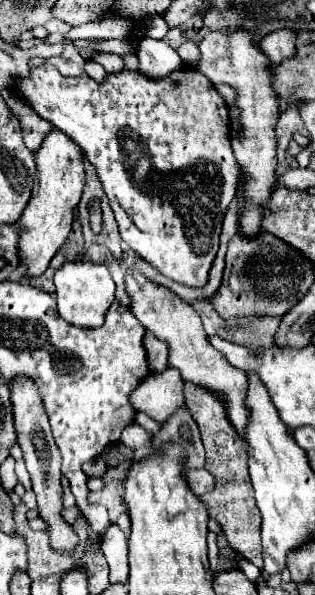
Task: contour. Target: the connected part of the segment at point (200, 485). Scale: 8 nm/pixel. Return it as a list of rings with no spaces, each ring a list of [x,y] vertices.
[[[189,469],[185,477],[187,477],[193,493],[199,497],[209,493],[215,487],[215,477],[211,477],[211,473],[207,469]]]

